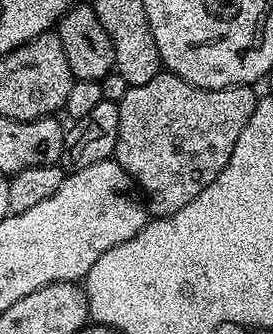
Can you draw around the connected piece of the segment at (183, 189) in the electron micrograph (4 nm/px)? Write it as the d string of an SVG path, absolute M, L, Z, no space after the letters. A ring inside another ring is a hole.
M166 69L160 70L153 81L145 81L145 85L128 87L125 97L121 97L118 103L119 128L113 158L121 165L121 169L125 169L141 195L143 190L142 198L152 216L166 217L185 209L185 205L189 205L189 201L193 201L197 193L208 187L219 176L221 169L229 165L229 157L233 157L233 145L237 145L241 129L245 129L245 125L249 125L249 117L253 117L257 102L255 90L251 85L216 91L201 89L189 85L189 81Z

